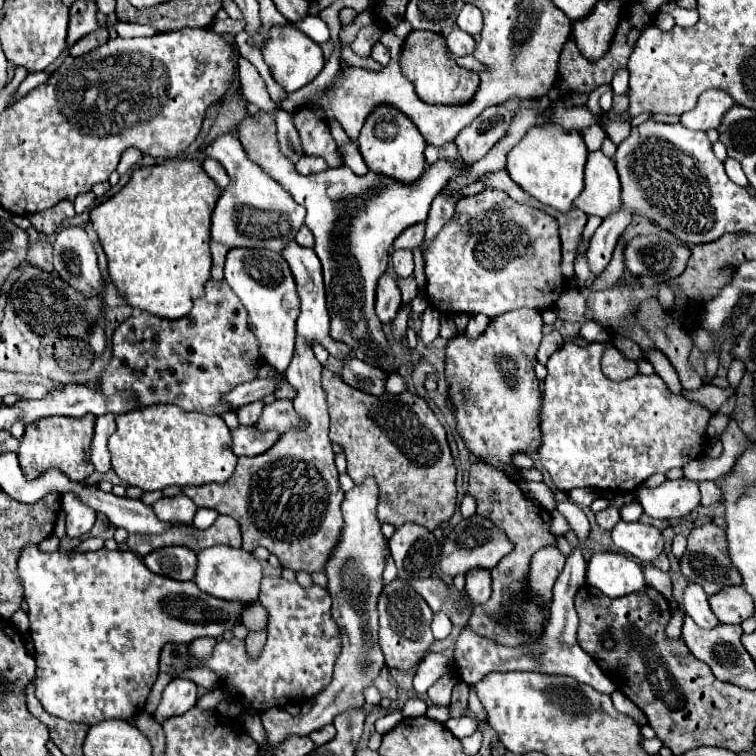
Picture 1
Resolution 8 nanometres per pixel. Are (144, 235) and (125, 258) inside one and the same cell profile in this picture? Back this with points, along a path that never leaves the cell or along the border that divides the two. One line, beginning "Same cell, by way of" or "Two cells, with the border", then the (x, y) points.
Same cell, by way of (126, 238)

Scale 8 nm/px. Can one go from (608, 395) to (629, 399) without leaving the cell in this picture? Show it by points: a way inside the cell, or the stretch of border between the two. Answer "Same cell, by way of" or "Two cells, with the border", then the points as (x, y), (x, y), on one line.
Same cell, by way of (618, 400)

